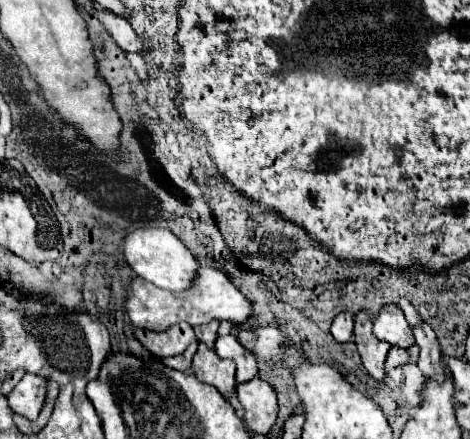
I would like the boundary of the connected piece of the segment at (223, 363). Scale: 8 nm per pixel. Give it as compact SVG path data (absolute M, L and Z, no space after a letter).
M200 343L198 351L194 355L194 361L192 361L192 369L194 369L194 375L198 381L216 387L218 393L226 401L230 401L230 405L236 411L242 409L242 405L234 393L234 389L236 389L236 379L234 379L236 365L234 365L234 361L220 359L212 349L208 349L204 343Z

